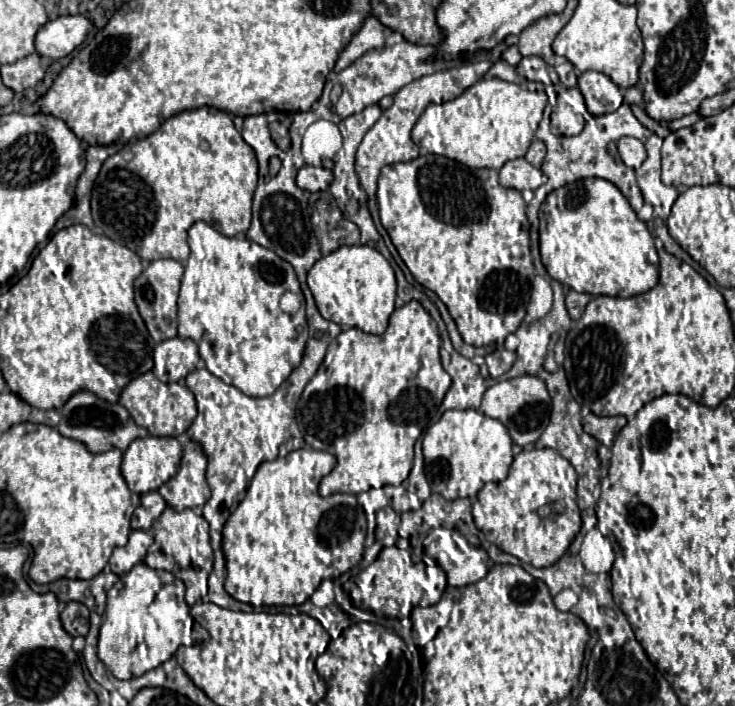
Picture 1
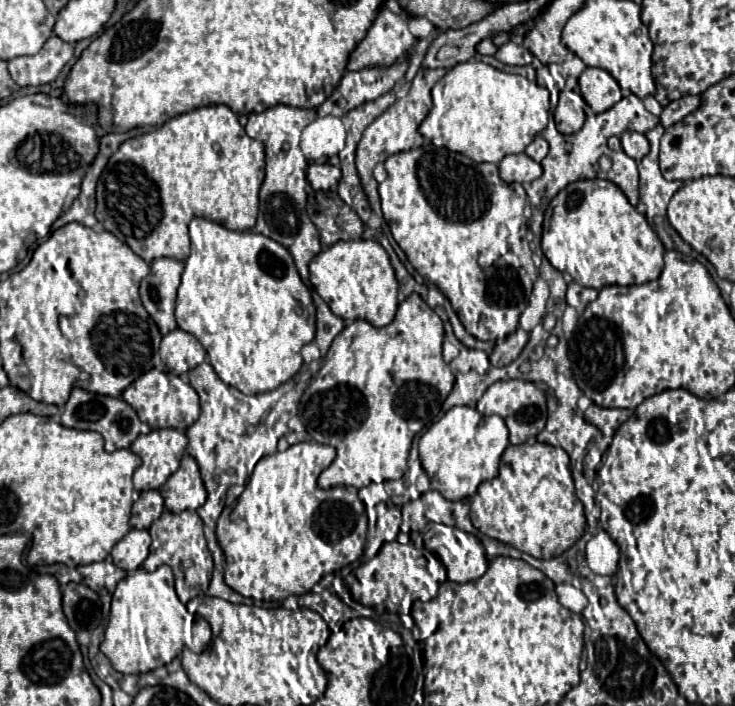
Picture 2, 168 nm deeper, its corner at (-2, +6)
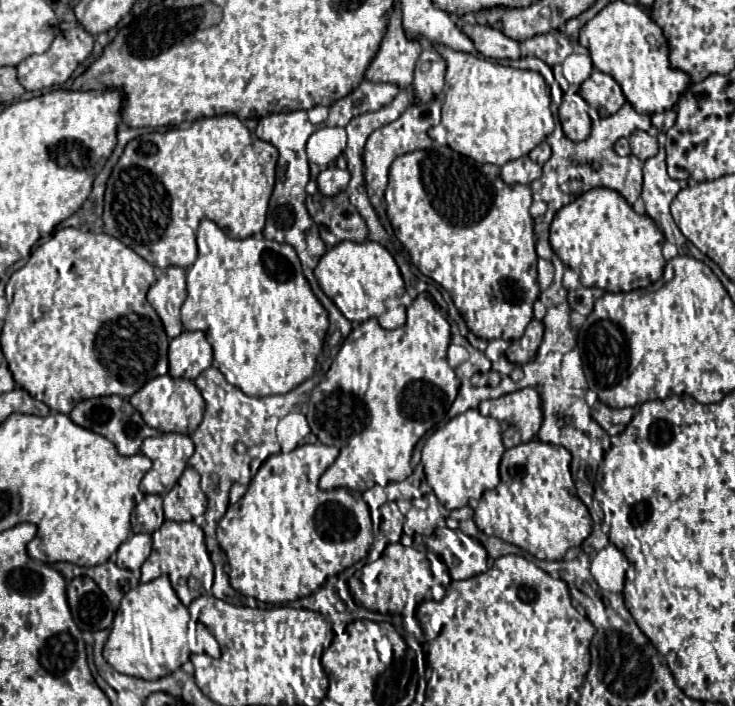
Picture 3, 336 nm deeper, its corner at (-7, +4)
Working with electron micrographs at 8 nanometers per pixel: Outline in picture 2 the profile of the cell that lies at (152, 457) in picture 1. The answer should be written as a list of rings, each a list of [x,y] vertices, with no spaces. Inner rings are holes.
[[[173,428],[151,430],[149,434],[141,434],[131,446],[131,450],[143,460],[143,464],[133,474],[135,490],[141,492],[141,490],[157,490],[157,488],[161,488],[165,484],[165,480],[179,468],[185,448],[187,448],[187,436],[183,432],[179,432],[179,430],[173,430]]]

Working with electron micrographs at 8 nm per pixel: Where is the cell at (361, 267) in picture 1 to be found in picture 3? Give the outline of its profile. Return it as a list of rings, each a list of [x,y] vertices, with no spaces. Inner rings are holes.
[[[344,240],[336,246],[332,246],[318,262],[316,270],[314,270],[314,276],[320,284],[320,288],[324,290],[324,294],[338,306],[338,310],[350,320],[350,322],[366,322],[368,318],[376,318],[380,322],[382,328],[400,328],[404,322],[406,322],[406,308],[402,306],[400,298],[404,296],[404,280],[402,280],[402,274],[394,262],[394,258],[390,256],[390,252],[380,246],[378,242],[350,242],[350,240]]]

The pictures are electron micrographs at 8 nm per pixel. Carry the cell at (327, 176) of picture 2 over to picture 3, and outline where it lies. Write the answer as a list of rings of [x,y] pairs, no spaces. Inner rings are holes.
[[[328,166],[328,168],[324,168],[324,170],[318,174],[316,182],[318,182],[318,190],[320,190],[322,194],[334,196],[334,194],[342,192],[342,190],[348,186],[348,182],[350,182],[350,172],[348,172],[348,170],[340,170],[338,166]]]

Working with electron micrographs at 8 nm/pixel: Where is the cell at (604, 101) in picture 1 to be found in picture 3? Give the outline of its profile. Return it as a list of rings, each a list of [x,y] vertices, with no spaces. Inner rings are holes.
[[[594,70],[584,80],[584,84],[580,86],[580,94],[592,108],[598,110],[600,116],[610,116],[618,112],[620,106],[626,102],[620,84],[610,74],[604,74],[600,70]]]

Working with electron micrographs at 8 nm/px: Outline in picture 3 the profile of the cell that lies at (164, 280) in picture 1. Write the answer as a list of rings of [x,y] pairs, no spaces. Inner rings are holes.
[[[168,266],[160,278],[148,290],[148,302],[164,322],[168,338],[176,338],[182,332],[180,308],[186,300],[186,270],[180,266]]]

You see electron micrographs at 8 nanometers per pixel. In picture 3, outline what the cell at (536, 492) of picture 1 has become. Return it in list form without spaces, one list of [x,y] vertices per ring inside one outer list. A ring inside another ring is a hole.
[[[536,438],[506,450],[500,462],[500,484],[492,490],[486,490],[480,498],[478,508],[474,510],[476,526],[486,536],[498,536],[504,542],[516,544],[538,560],[562,560],[566,550],[572,546],[580,546],[592,530],[592,518],[588,514],[588,508],[576,494],[576,486],[570,474],[570,460],[572,456],[566,448],[544,444]]]

